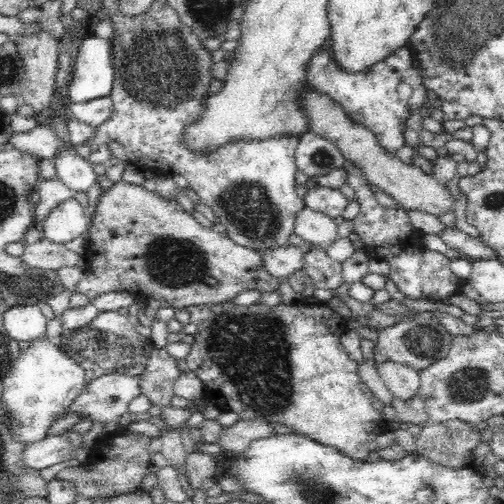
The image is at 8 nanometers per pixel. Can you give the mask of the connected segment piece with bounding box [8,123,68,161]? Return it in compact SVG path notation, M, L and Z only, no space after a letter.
M39 123L34 130L30 132L16 132L8 140L13 148L19 149L20 152L28 153L38 160L56 160L56 156L62 152L66 145L54 129L47 125Z

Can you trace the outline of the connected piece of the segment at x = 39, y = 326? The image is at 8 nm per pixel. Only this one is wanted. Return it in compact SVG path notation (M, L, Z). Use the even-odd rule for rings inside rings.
M16 305L1 313L8 336L14 341L28 342L41 338L49 320L39 305Z

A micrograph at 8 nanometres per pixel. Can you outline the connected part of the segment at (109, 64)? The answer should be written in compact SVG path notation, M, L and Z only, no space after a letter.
M85 34L73 56L74 70L63 94L65 102L80 103L110 95L115 80L111 39Z

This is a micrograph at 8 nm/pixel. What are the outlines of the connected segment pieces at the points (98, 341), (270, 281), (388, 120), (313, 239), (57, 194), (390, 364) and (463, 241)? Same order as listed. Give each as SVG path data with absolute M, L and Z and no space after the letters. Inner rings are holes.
M114 311L99 312L86 326L73 330L63 345L63 351L86 371L86 380L92 381L117 372L141 375L155 347L153 340L140 335L126 316Z
M116 182L114 186L104 190L102 194L100 194L100 200L98 200L98 204L96 204L96 210L94 210L94 214L92 214L92 222L90 222L90 228L88 230L88 238L85 242L85 268L87 272L80 280L78 285L76 286L75 291L81 292L85 294L90 302L93 301L93 298L100 296L100 294L104 294L105 292L129 292L134 296L136 301L146 302L150 300L150 298L155 298L159 300L160 303L164 301L164 304L171 304L171 306L176 308L188 308L189 306L194 305L216 305L224 302L230 303L234 297L238 296L241 292L246 289L258 289L262 293L278 291L282 280L277 277L272 277L268 274L268 270L264 267L263 264L263 256L258 252L254 251L250 248L246 248L244 246L240 246L240 244L236 244L232 242L232 239L227 237L223 231L216 229L214 227L202 227L200 223L196 222L193 218L193 214L189 214L184 211L184 208L180 206L177 200L166 200L155 194L154 192L148 192L145 187L136 186L136 184L126 184L126 182Z
M327 40L319 50L314 52L311 56L310 63L307 64L307 85L312 87L312 91L318 91L320 94L326 94L328 98L340 103L340 106L344 107L344 112L348 115L348 118L352 119L354 124L360 124L372 131L385 152L388 152L390 156L396 156L398 148L406 146L407 143L404 139L403 130L406 129L406 121L408 115L412 114L415 109L422 108L422 102L427 96L426 88L422 85L418 68L416 68L416 59L412 54L408 45L400 47L394 54L386 56L384 60L381 60L374 65L369 71L352 72L344 71L344 68L340 67L336 63L336 59L332 58L332 50L330 50L330 44Z
M304 206L300 216L296 216L295 233L308 242L305 247L310 249L327 250L329 244L336 240L337 228L332 218L310 210L308 206Z
M40 179L35 186L34 196L34 225L38 228L43 226L44 220L52 214L54 208L58 208L58 204L74 197L68 186L59 179Z
M389 359L387 362L376 364L375 368L394 397L405 401L417 395L420 375L414 367Z
M447 227L440 237L454 250L466 255L470 260L499 260L496 251L484 244L478 237L474 238L457 227Z

